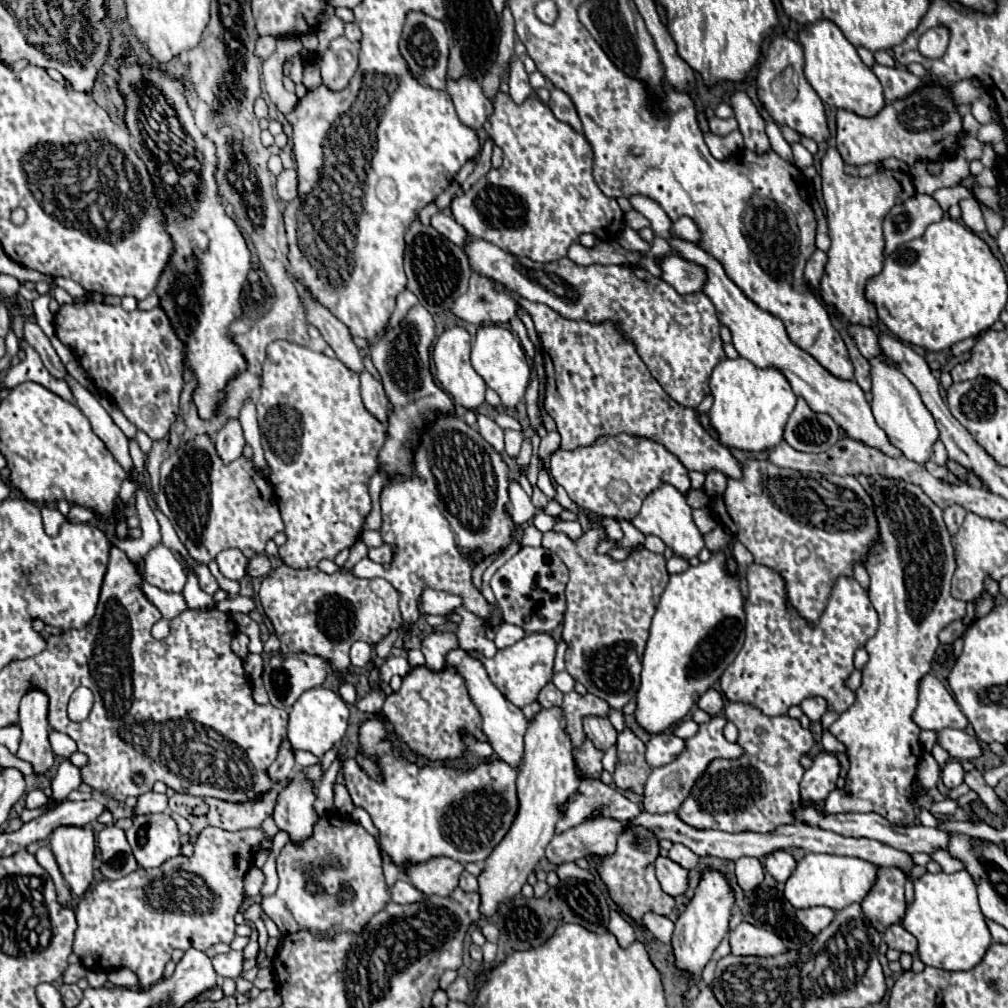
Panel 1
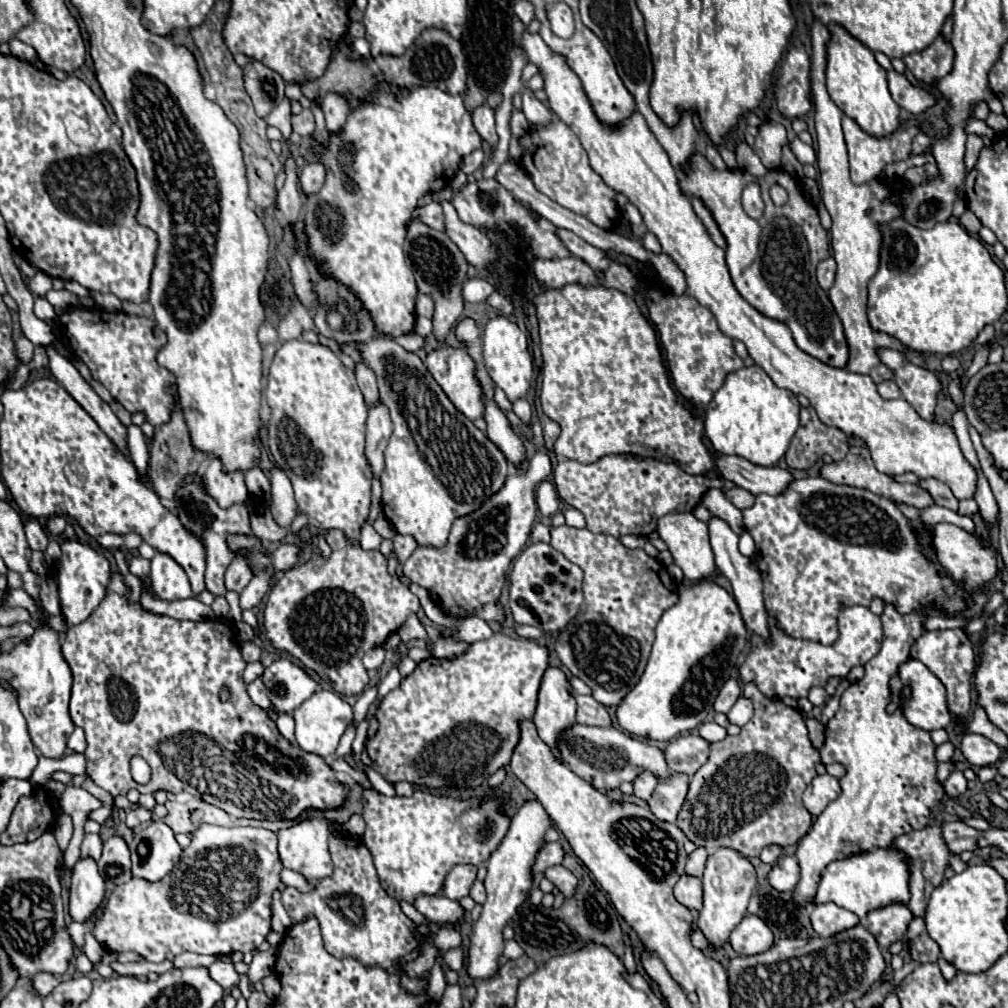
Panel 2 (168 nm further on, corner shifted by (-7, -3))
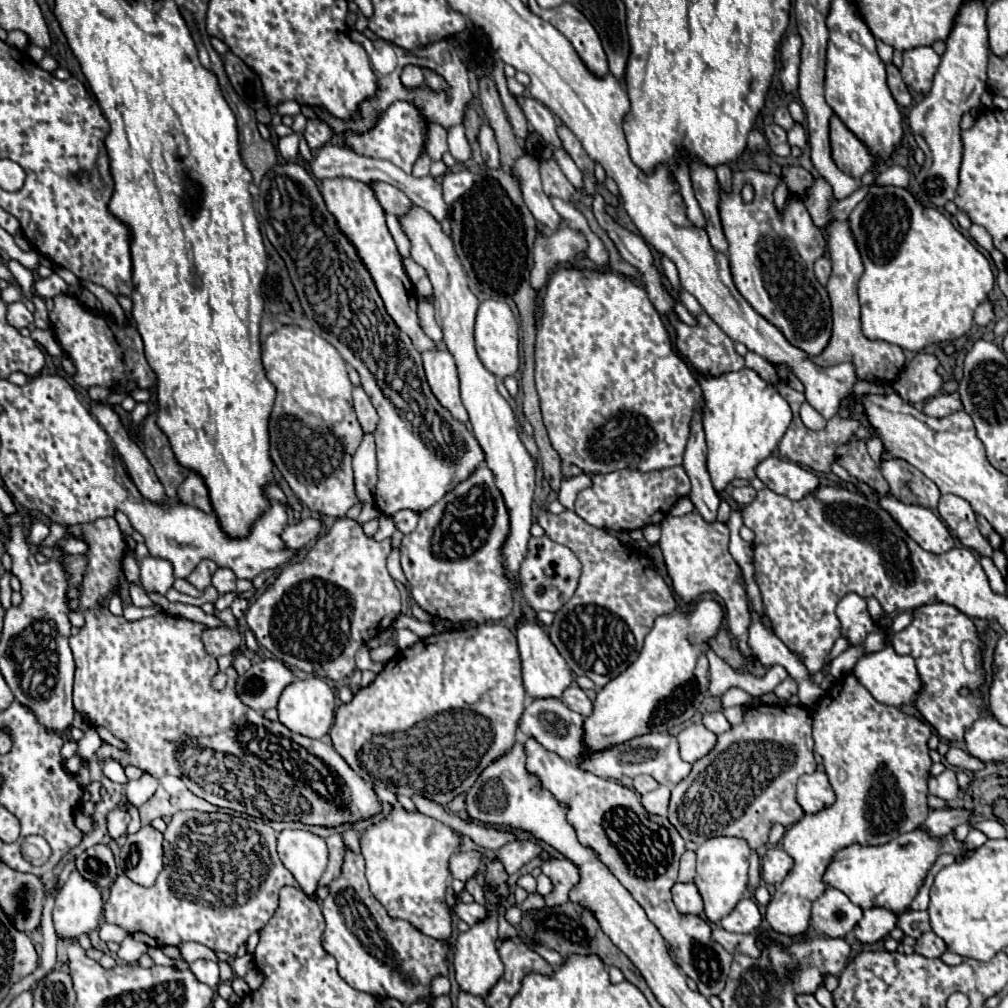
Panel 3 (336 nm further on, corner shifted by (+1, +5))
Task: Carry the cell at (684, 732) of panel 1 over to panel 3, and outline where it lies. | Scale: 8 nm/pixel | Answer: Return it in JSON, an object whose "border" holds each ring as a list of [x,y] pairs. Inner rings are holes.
{"border":[[[712,711],[708,715],[702,717],[702,723],[706,729],[710,729],[712,733],[724,733],[726,729],[730,729],[730,723],[726,721],[726,717],[722,715],[722,711]]]}

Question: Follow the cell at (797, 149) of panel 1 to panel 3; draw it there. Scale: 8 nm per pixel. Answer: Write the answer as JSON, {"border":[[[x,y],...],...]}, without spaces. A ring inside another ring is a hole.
{"border":[[[794,125],[790,131],[788,131],[788,143],[794,147],[800,147],[800,149],[804,149],[806,147],[806,133],[804,133],[804,129],[802,129],[802,125]]]}

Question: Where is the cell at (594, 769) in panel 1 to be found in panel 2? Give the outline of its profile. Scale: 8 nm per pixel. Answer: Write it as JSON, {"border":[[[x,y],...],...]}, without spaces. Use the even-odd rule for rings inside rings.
{"border":[[[574,723],[572,727],[564,729],[558,739],[558,751],[564,763],[582,779],[586,779],[592,787],[600,791],[618,789],[624,781],[634,781],[644,771],[652,771],[656,777],[670,777],[670,769],[666,765],[664,751],[648,745],[636,737],[626,735],[618,727],[590,727]]]}

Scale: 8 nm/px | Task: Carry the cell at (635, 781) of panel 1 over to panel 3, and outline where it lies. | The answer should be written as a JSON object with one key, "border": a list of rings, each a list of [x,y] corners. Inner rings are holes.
{"border":[[[638,775],[638,777],[634,777],[634,789],[638,791],[638,793],[648,793],[648,791],[652,791],[652,789],[656,789],[658,787],[658,783],[650,777],[650,775]]]}

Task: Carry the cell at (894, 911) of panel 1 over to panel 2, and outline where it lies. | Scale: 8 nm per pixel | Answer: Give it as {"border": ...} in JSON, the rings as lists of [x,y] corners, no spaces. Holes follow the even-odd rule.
{"border":[[[892,903],[888,907],[874,909],[866,915],[866,929],[874,933],[880,947],[890,947],[894,941],[904,939],[908,923],[912,921],[912,913],[902,903]]]}

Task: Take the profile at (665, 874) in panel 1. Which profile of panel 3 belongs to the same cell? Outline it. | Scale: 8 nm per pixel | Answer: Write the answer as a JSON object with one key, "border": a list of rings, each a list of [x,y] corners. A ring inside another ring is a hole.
{"border":[[[680,881],[674,883],[672,897],[680,913],[692,913],[692,915],[702,913],[702,897],[694,883],[680,883]]]}

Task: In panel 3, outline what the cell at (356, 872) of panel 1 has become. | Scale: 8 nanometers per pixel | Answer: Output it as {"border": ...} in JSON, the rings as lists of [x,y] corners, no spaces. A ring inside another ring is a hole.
{"border":[[[344,849],[344,863],[342,873],[328,885],[328,897],[322,901],[322,915],[326,921],[322,933],[322,947],[338,961],[340,977],[358,991],[374,993],[376,997],[392,997],[408,1007],[420,997],[428,997],[430,993],[430,979],[438,973],[448,973],[448,943],[434,941],[418,931],[412,923],[400,921],[388,915],[388,911],[380,905],[380,901],[370,893],[368,881],[364,877],[364,857],[350,849]]]}

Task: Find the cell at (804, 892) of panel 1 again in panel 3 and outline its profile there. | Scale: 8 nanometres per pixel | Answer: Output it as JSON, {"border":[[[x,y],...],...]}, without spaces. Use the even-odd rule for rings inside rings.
{"border":[[[914,829],[910,833],[898,835],[894,841],[876,845],[876,847],[854,843],[840,849],[834,855],[832,863],[824,873],[824,883],[828,887],[842,891],[854,905],[862,909],[886,907],[894,913],[900,913],[910,907],[912,899],[916,897],[922,885],[922,879],[926,877],[928,869],[932,867],[932,863],[940,853],[952,853],[958,857],[958,861],[970,855],[970,853],[964,853],[964,845],[958,843],[952,833],[940,841],[930,837],[924,829]]]}

